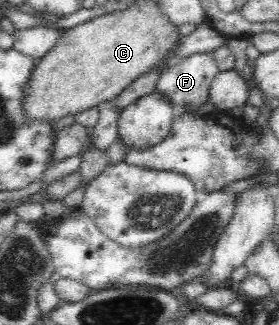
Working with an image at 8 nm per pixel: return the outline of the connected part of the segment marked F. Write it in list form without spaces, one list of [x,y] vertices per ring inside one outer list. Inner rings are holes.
[[[201,52],[173,62],[158,78],[156,89],[172,101],[172,108],[181,115],[187,104],[201,105],[208,100],[208,89],[219,72],[210,53]]]

